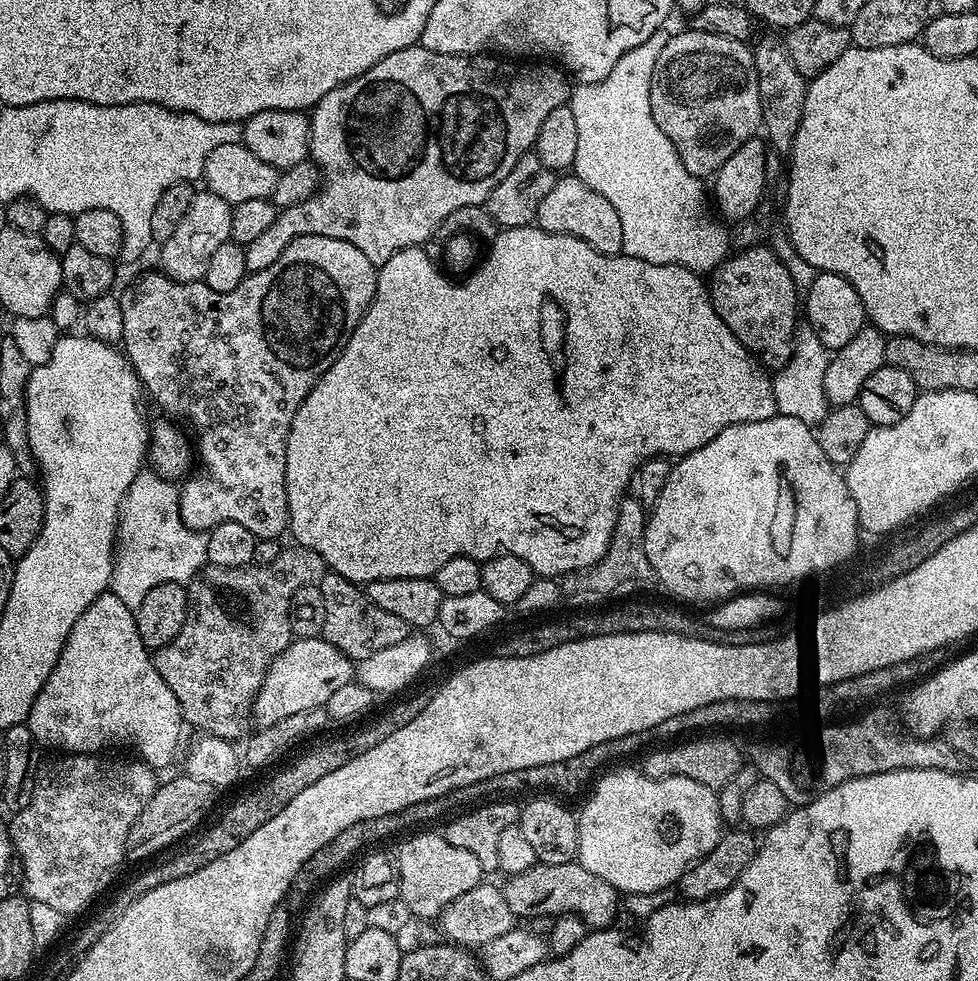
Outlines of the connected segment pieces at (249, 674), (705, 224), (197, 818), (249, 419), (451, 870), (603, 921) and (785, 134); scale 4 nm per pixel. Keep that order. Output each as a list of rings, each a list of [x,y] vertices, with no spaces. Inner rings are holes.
[[[281,547],[278,558],[269,564],[253,563],[247,568],[205,566],[187,585],[186,622],[178,638],[155,649],[152,658],[158,674],[162,674],[162,682],[166,682],[174,698],[178,698],[185,725],[193,724],[201,728],[201,733],[233,742],[239,741],[239,736],[243,737],[249,731],[249,713],[258,690],[264,684],[268,667],[294,639],[290,630],[290,598],[294,598],[302,586],[315,584],[326,575],[326,565],[319,554],[309,548],[291,547]]]
[[[664,30],[650,34],[642,46],[634,46],[634,50],[622,54],[606,78],[593,84],[577,83],[571,89],[570,106],[578,126],[574,174],[586,182],[590,190],[602,194],[602,198],[606,198],[614,210],[618,210],[618,218],[622,221],[623,255],[651,264],[681,264],[694,273],[704,274],[704,271],[707,273],[723,264],[729,255],[728,232],[719,219],[716,221],[708,217],[707,204],[710,204],[710,200],[704,197],[705,181],[682,166],[675,146],[670,138],[666,138],[666,134],[662,134],[662,130],[658,130],[658,122],[654,122],[654,114],[650,110],[654,62],[658,54],[662,54],[668,38],[669,33]]]
[[[179,774],[173,780],[168,780],[159,785],[154,794],[154,798],[150,798],[150,802],[146,802],[146,806],[142,810],[142,814],[138,814],[138,818],[134,818],[134,826],[130,826],[130,834],[126,838],[125,857],[131,860],[144,860],[147,856],[152,856],[155,852],[160,852],[163,848],[171,846],[175,840],[183,838],[187,832],[192,832],[204,820],[204,815],[212,808],[218,796],[217,789],[210,786],[210,782],[198,782],[194,778],[190,778],[187,774]]]
[[[303,236],[294,242],[290,242],[290,246],[286,246],[286,250],[282,250],[282,255],[278,257],[278,262],[274,262],[274,266],[266,266],[266,270],[258,270],[257,272],[249,272],[238,286],[234,286],[234,290],[223,294],[217,294],[214,290],[210,290],[210,286],[206,286],[203,282],[194,284],[183,284],[177,280],[172,280],[165,276],[159,270],[148,272],[145,276],[140,276],[124,293],[119,293],[118,299],[122,306],[122,351],[128,358],[136,377],[140,380],[143,391],[152,395],[152,400],[161,408],[165,417],[171,418],[173,421],[188,420],[188,424],[192,427],[191,435],[194,437],[194,452],[198,457],[198,464],[201,464],[208,472],[200,472],[189,475],[187,479],[179,485],[180,490],[180,517],[186,527],[193,528],[195,532],[209,533],[213,528],[217,528],[222,522],[238,522],[242,526],[246,526],[246,530],[250,530],[250,534],[254,534],[257,540],[280,540],[281,537],[289,531],[288,527],[288,499],[286,498],[286,442],[290,434],[290,426],[294,422],[294,414],[298,414],[298,406],[302,406],[302,402],[310,394],[312,387],[322,378],[322,374],[326,374],[326,370],[330,370],[330,366],[334,366],[334,362],[342,354],[342,350],[346,346],[346,342],[350,338],[350,334],[354,334],[354,330],[358,326],[358,322],[366,314],[366,310],[370,306],[370,302],[374,298],[374,290],[376,289],[376,273],[377,265],[370,262],[370,258],[366,258],[366,254],[362,254],[362,250],[358,250],[358,246],[350,246],[350,242],[342,242],[338,238],[322,238],[321,236]],[[212,480],[220,488],[212,488]]]
[[[424,830],[408,837],[409,840],[400,849],[395,849],[394,855],[398,862],[400,879],[398,899],[410,906],[413,917],[439,917],[440,911],[450,906],[454,898],[462,898],[466,890],[474,890],[474,886],[482,882],[485,870],[478,866],[478,858],[458,846],[450,846],[450,842],[446,842],[446,838],[439,831]]]
[[[579,862],[570,864],[542,864],[536,863],[533,868],[522,874],[514,874],[503,881],[502,891],[506,898],[506,906],[510,906],[512,913],[518,918],[529,918],[534,915],[550,915],[552,917],[574,915],[579,916],[589,929],[599,930],[609,927],[616,916],[616,911],[621,911],[622,900],[616,888],[610,882],[602,882],[598,874],[590,874]]]
[[[768,34],[751,45],[754,70],[758,74],[758,98],[762,102],[761,123],[767,143],[786,158],[792,152],[794,135],[801,121],[804,105],[806,77],[790,62],[783,39],[776,34]]]

